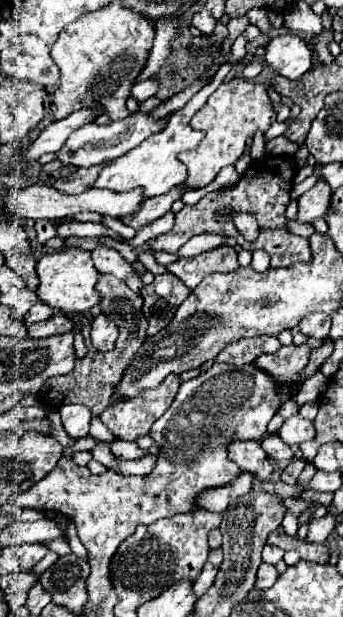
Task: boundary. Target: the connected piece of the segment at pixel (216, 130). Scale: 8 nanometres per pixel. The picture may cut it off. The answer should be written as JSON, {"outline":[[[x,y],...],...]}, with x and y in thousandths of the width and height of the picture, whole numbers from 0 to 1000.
{"outline":[[[685,125],[685,128],[650,131],[638,138],[638,144],[603,160],[603,167],[557,193],[563,209],[598,212],[598,225],[586,229],[580,241],[522,251],[522,258],[551,274],[551,287],[534,300],[545,300],[545,303],[609,300],[656,267],[691,264],[691,258],[714,245],[720,225],[732,225],[749,212],[778,216],[790,199],[808,193],[796,164],[784,160],[778,147],[784,147],[784,141],[773,135],[738,131],[738,128],[708,128],[708,125]]]}

